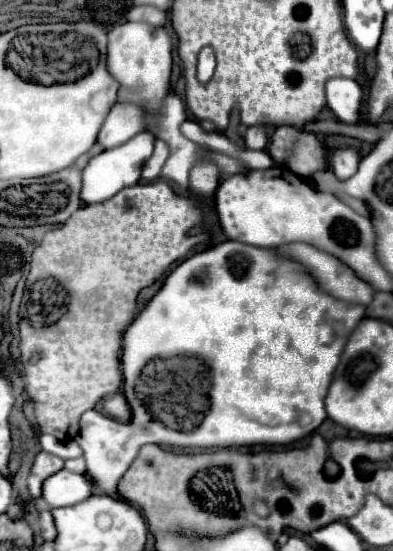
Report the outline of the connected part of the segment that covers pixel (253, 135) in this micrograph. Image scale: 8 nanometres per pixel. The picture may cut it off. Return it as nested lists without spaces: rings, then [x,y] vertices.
[[[250,126],[246,132],[246,146],[252,150],[264,150],[266,148],[266,130],[264,126]]]

